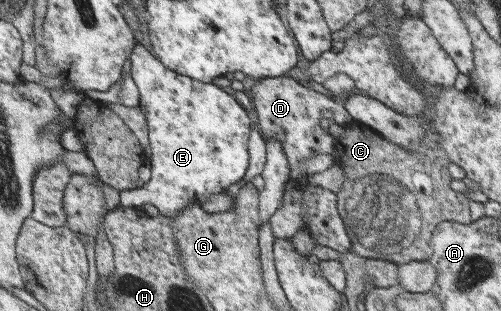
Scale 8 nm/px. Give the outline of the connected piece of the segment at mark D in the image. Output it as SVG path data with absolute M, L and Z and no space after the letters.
M286 76L256 80L250 90L250 97L253 100L252 113L257 118L257 130L260 135L275 139L281 144L281 149L288 161L291 180L303 182L304 176L301 175L299 161L313 157L317 153L325 155L333 153L333 139L319 125L321 111L333 107L333 99L329 99L327 95L315 93L311 89L305 89L295 79Z

